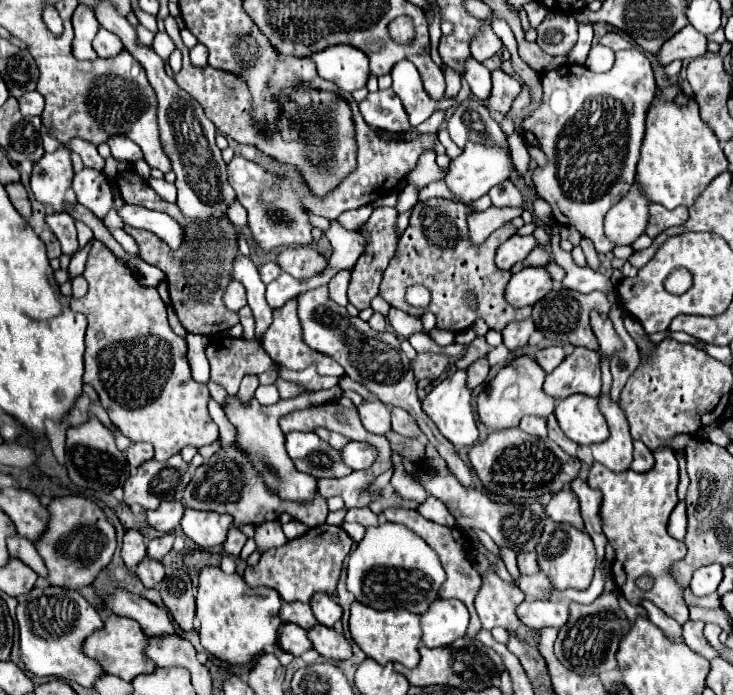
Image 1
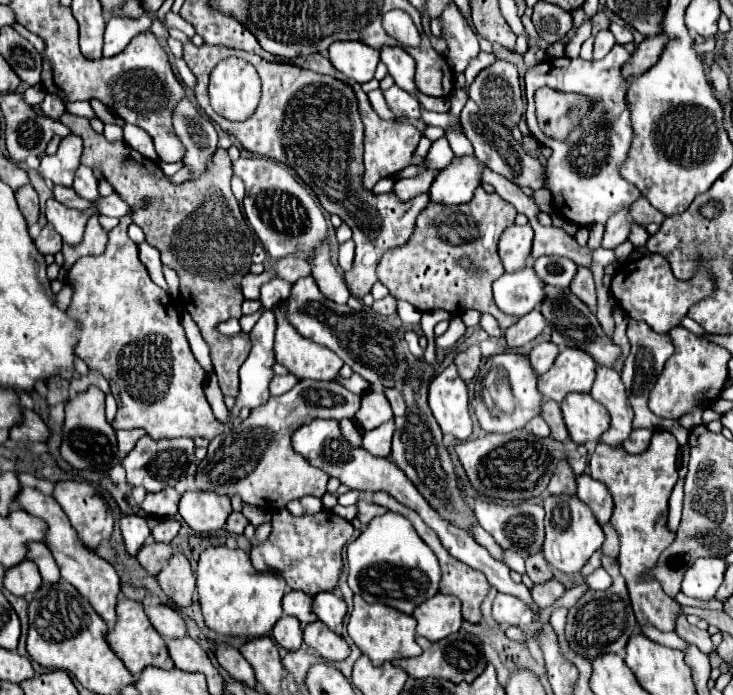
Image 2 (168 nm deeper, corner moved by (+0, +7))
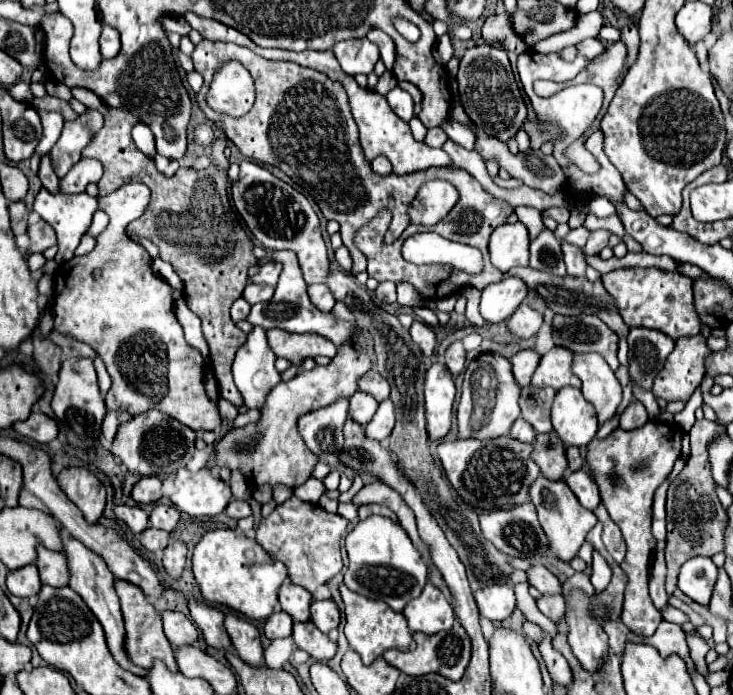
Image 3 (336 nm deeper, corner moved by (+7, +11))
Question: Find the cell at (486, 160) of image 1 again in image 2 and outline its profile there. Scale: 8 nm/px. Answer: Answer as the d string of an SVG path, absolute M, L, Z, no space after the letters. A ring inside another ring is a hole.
M454 157L448 167L444 167L432 187L430 187L430 199L444 205L462 205L468 203L476 191L476 187L482 185L482 171L488 165L484 165L478 157Z

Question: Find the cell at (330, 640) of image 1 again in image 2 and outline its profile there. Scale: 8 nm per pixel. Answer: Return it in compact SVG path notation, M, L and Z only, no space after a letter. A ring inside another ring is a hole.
M314 621L304 627L304 643L326 661L342 661L350 655L348 643L322 621Z

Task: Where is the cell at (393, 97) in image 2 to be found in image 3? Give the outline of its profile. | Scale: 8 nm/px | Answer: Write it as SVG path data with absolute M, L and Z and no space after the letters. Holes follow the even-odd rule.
M395 87L387 93L387 101L391 105L391 109L403 119L403 121L409 121L415 113L413 113L413 99L407 91L403 91L401 87Z

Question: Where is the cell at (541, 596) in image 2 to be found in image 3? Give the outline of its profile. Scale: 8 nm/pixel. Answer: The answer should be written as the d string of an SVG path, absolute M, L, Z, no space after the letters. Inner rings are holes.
M543 595L537 601L537 607L545 617L549 617L555 623L561 621L561 617L565 615L565 601L561 595Z

